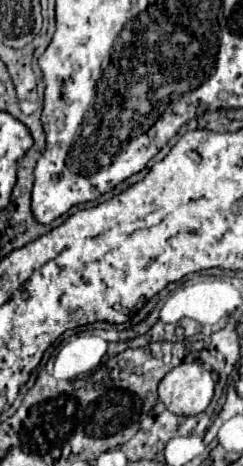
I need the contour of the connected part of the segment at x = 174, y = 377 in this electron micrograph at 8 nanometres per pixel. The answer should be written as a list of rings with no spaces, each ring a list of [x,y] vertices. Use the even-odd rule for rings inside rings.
[[[182,363],[174,367],[158,385],[160,401],[176,415],[202,413],[214,396],[215,381],[200,363]]]

